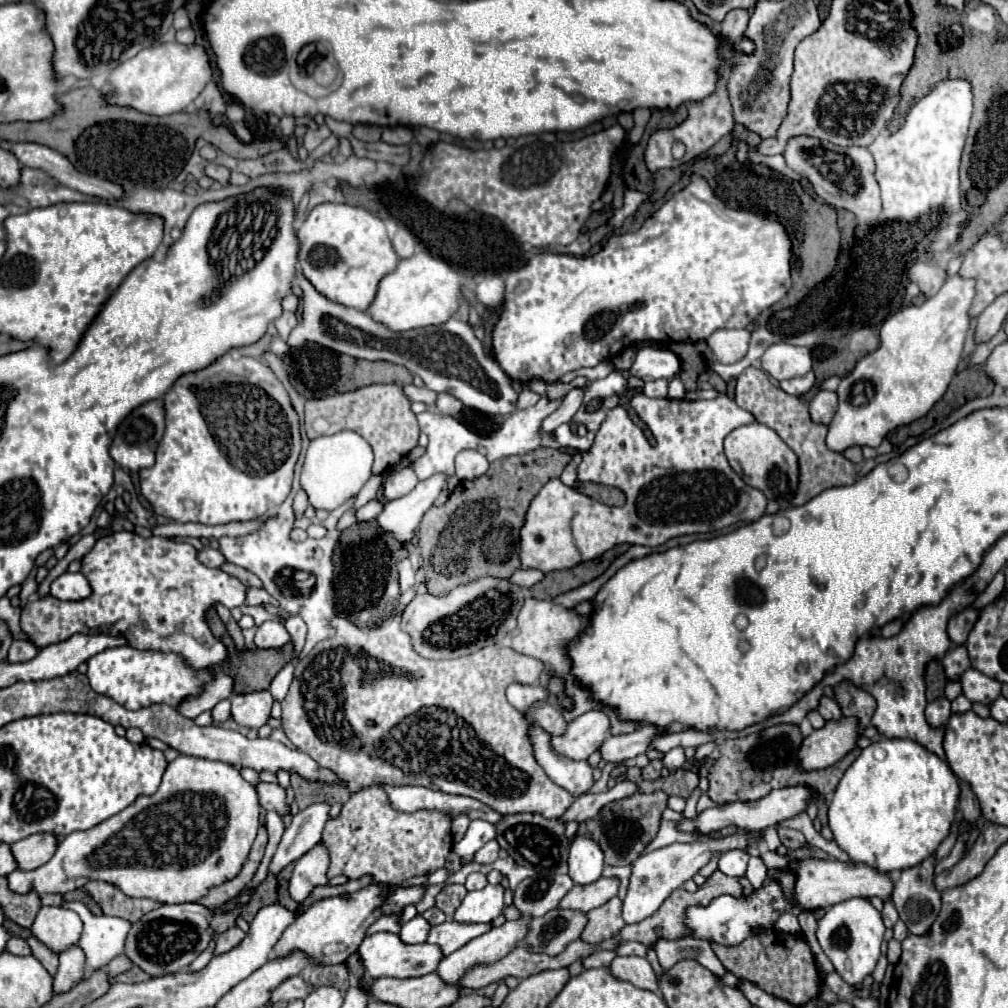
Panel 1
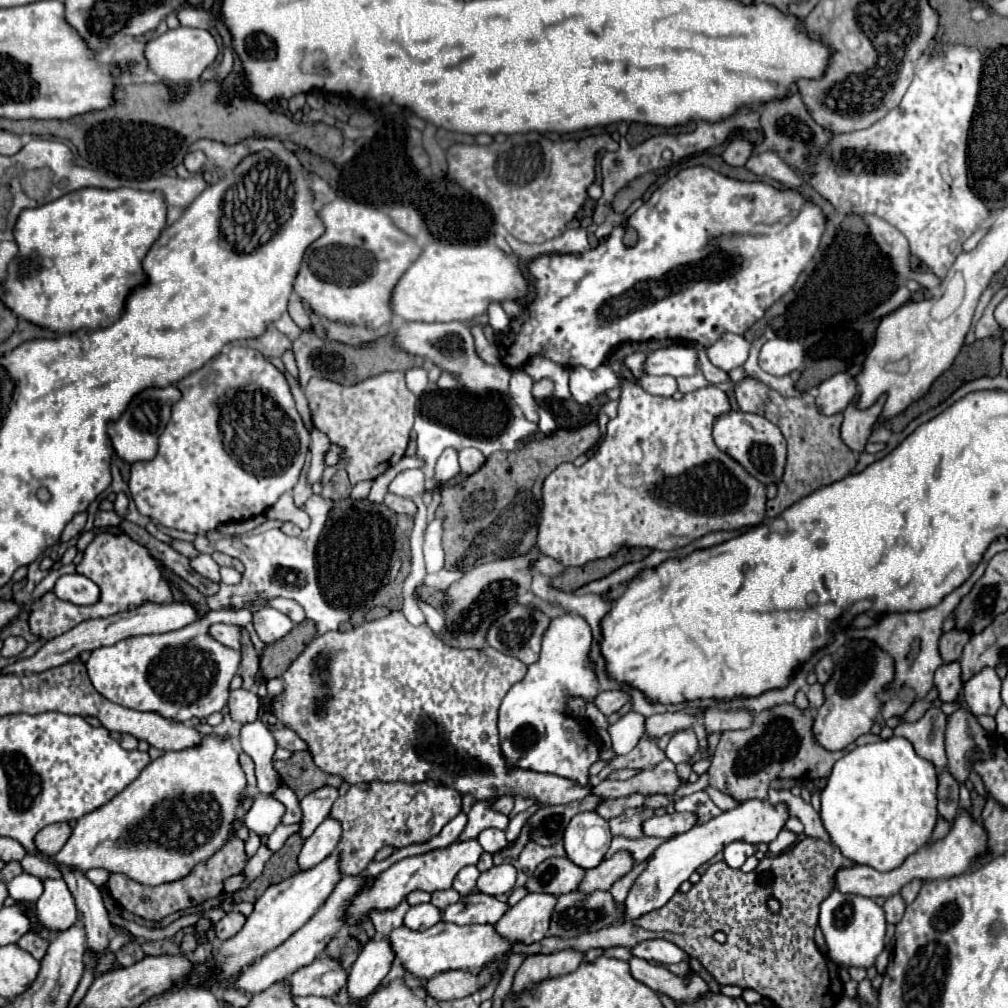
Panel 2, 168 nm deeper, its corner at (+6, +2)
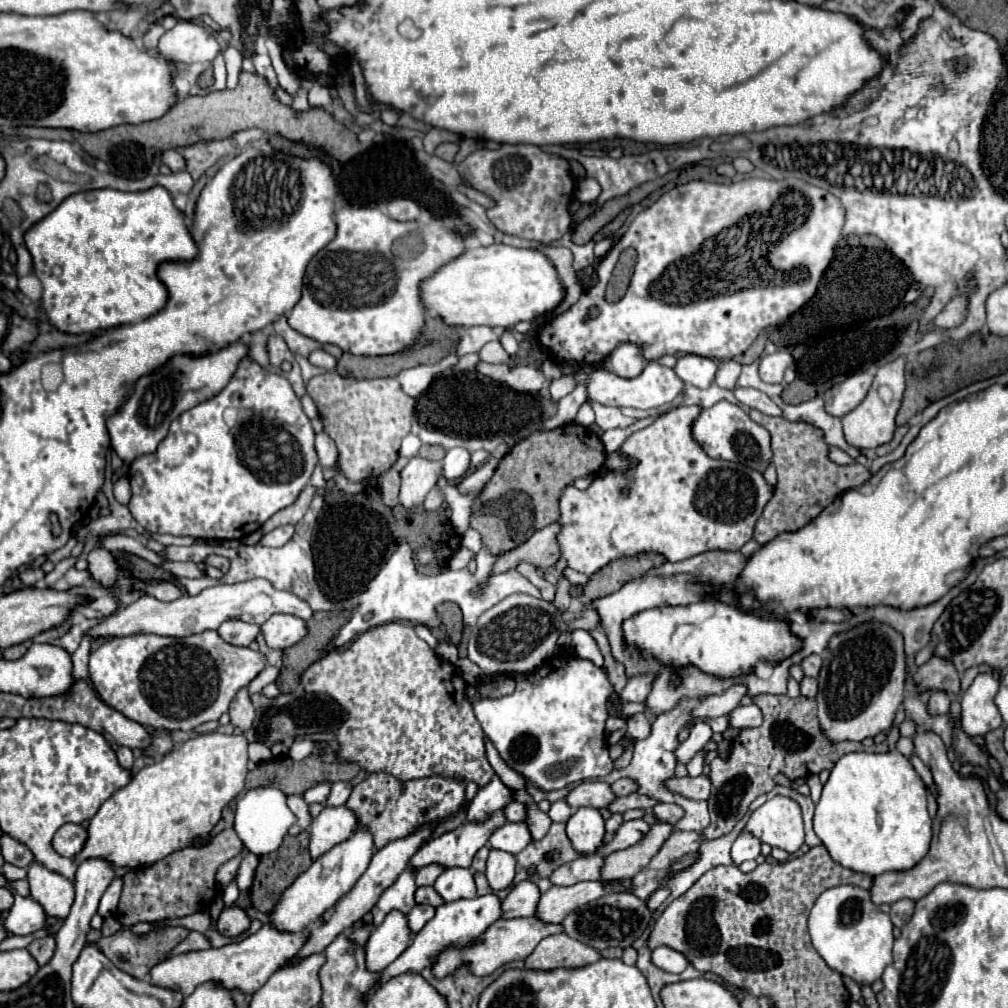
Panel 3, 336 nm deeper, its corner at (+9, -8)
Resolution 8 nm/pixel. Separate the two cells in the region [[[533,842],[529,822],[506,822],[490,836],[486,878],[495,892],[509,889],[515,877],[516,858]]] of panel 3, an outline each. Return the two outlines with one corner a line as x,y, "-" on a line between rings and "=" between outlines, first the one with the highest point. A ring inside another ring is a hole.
506,822
505,826
496,830
490,836
487,845
497,850
510,851
518,855
533,842
533,833
529,828
529,822
=
489,847
486,878
495,892
509,889
515,877
516,858
510,851

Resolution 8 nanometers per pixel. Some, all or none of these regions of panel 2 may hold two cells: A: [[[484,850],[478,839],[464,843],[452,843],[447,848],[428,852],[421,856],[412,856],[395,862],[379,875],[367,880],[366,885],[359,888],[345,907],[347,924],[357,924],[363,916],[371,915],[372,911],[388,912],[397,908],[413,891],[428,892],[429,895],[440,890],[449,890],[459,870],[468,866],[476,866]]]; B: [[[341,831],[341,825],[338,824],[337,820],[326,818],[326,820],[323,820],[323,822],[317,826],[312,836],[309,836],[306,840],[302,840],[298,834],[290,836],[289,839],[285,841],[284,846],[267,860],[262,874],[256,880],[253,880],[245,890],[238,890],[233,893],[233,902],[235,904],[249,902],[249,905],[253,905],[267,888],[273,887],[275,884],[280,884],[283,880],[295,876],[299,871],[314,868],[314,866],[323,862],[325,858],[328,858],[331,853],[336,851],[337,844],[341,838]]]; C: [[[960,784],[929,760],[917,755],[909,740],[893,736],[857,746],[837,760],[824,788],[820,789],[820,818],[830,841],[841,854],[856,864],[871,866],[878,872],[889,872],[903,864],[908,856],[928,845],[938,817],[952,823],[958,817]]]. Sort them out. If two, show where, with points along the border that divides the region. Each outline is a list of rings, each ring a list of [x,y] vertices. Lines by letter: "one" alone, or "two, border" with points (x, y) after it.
A: one
B: two, border (304, 840), (296, 860), (299, 870)
C: two, border (939, 770), (937, 772), (938, 785), (936, 789), (938, 816)

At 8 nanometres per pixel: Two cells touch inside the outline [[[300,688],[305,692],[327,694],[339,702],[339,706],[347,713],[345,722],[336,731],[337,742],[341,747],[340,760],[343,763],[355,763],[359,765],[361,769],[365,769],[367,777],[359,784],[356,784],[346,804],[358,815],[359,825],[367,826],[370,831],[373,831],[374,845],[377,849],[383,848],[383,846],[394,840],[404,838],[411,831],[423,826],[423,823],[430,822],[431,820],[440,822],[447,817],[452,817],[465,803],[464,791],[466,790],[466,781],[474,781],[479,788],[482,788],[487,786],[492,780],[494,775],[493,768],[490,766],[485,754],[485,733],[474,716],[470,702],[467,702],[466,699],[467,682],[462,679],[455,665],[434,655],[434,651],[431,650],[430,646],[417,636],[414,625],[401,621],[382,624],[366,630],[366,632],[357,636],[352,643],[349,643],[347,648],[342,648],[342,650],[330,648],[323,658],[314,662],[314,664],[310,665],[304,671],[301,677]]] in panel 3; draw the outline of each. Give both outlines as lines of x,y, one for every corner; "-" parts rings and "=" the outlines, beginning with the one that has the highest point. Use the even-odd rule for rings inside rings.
395,621
380,626
375,626
370,630
366,630
363,634
356,637
347,648
342,650
330,648
323,658
310,665
310,667
302,674
300,688
305,692
315,694
327,694
334,700
339,702
339,706
347,713
345,722
337,728
337,742
340,748
340,760
343,763
355,763
361,769
365,769
367,775
373,772
385,771
387,774
393,774
398,780
414,780
417,778
426,778
430,775
447,775
449,777
463,778
465,781
474,781
479,788
487,786
491,782
494,775
493,768
486,759
484,738
485,733
479,726
478,720
474,716
470,702
466,699
467,682
462,679
455,665
446,660
442,660
439,656
434,655
434,651
430,646
417,636
414,625
406,622
=
385,771
373,772
356,784
346,804
358,815
359,825
373,831
375,848
380,849
404,838
423,823
452,817
465,803
465,782
463,778
440,774
402,781

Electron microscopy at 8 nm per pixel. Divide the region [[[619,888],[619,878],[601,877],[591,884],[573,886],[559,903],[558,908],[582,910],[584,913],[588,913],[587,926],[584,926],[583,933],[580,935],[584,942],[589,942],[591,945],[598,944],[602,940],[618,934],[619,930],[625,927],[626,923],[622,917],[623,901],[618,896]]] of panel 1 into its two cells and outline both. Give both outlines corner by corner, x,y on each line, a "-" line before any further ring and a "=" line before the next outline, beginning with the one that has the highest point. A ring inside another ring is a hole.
601,877
587,885
573,886
566,894
558,908
582,910
589,913
590,910
602,906
613,896
618,895
620,880
617,877
=
615,895
602,906
590,910
587,926
584,926
580,935
581,939
595,945
618,934
626,925
622,917
622,904
622,899

